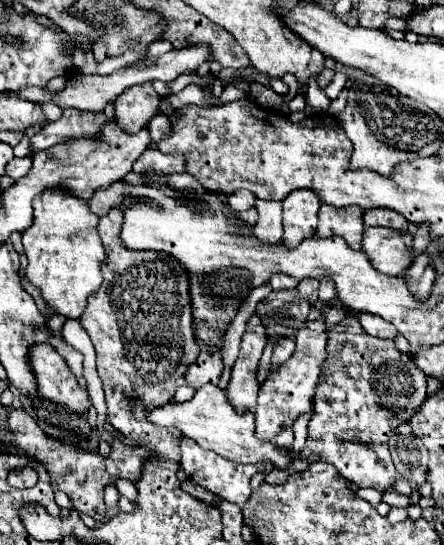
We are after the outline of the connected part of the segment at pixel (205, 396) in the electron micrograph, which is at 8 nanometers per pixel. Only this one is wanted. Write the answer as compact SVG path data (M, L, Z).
M216 385L200 387L192 401L168 403L162 409L154 409L150 413L150 421L160 427L176 427L184 433L184 437L196 441L200 447L210 449L234 463L264 463L284 471L294 461L294 453L290 449L280 449L268 441L260 441L254 435L254 413L236 411L236 407L230 405L230 401L226 399L226 393Z

